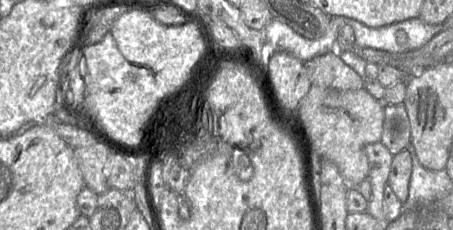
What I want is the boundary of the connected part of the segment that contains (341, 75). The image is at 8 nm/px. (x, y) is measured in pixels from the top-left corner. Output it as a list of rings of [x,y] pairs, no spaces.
[[[337,50],[304,62],[304,67],[312,85],[338,90],[359,90],[365,86],[364,80],[341,60]]]

